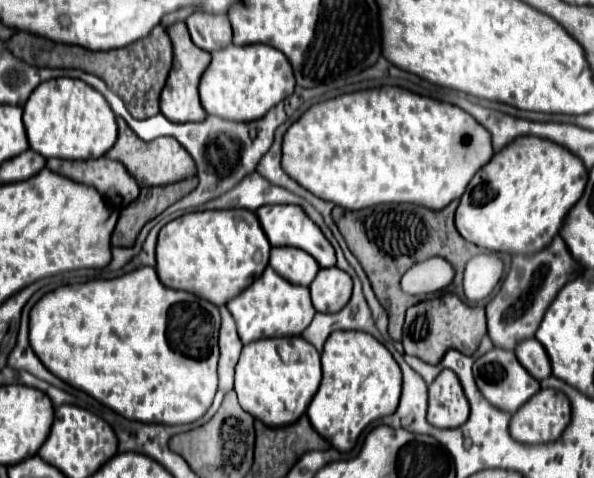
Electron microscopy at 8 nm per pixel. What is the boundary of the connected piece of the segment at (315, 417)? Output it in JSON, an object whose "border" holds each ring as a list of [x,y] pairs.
{"border":[[[332,332],[322,352],[322,384],[306,414],[316,432],[336,450],[354,448],[358,434],[374,420],[394,414],[402,390],[402,372],[386,346],[366,332]]]}

